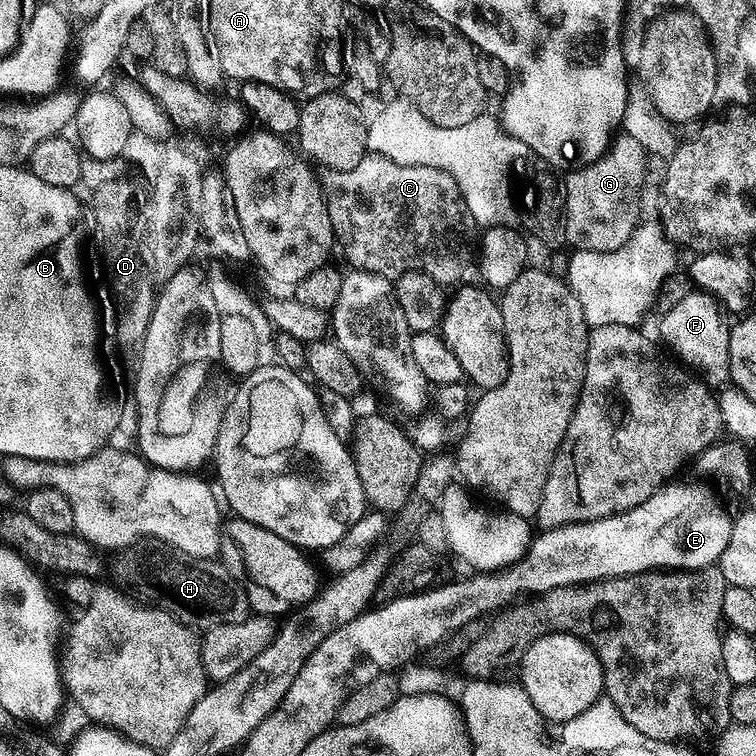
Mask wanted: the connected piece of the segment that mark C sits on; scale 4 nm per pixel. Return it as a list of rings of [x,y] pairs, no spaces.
[[[367,154],[364,155],[358,166],[352,170],[342,170],[341,172],[325,171],[322,176],[322,187],[324,190],[324,201],[330,214],[335,243],[338,245],[339,251],[340,248],[344,251],[344,256],[349,260],[349,265],[353,269],[369,271],[370,274],[384,275],[389,278],[395,278],[407,272],[421,272],[430,278],[434,278],[436,284],[446,288],[473,284],[479,281],[478,243],[480,240],[480,227],[471,214],[470,209],[468,209],[468,204],[463,198],[459,184],[449,173],[440,168],[431,169],[430,166],[402,166],[391,161],[390,158]]]

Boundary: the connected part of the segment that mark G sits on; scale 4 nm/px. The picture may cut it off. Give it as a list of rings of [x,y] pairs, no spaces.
[[[622,134],[613,141],[610,151],[595,163],[569,171],[565,175],[568,177],[564,180],[564,188],[562,184],[564,229],[568,244],[573,249],[581,252],[613,252],[637,235],[638,225],[642,220],[639,212],[640,191],[644,188],[644,159],[646,159],[646,153],[638,142],[638,138]]]

